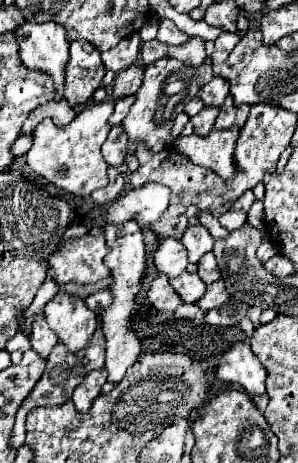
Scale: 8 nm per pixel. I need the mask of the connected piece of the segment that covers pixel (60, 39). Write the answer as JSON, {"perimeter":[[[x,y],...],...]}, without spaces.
{"perimeter":[[[24,22],[16,32],[20,58],[26,68],[40,70],[54,80],[56,98],[64,98],[64,68],[68,62],[66,32],[56,22]]]}

